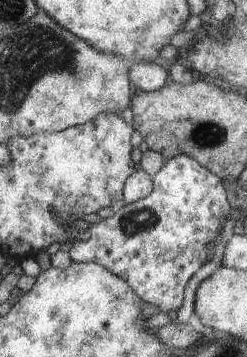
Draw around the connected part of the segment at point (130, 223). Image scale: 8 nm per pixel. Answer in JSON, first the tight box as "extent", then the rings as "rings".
{"extent":[68,154,231,312],"rings":[[[185,154],[165,161],[152,175],[152,186],[152,192],[148,196],[130,204],[123,203],[121,207],[114,209],[111,217],[92,219],[87,233],[72,243],[68,253],[71,262],[93,262],[107,268],[124,279],[142,302],[167,312],[169,309],[179,308],[185,283],[211,257],[211,249],[207,245],[216,245],[219,227],[223,225],[223,219],[226,219],[231,208],[221,181],[208,168]]]}

